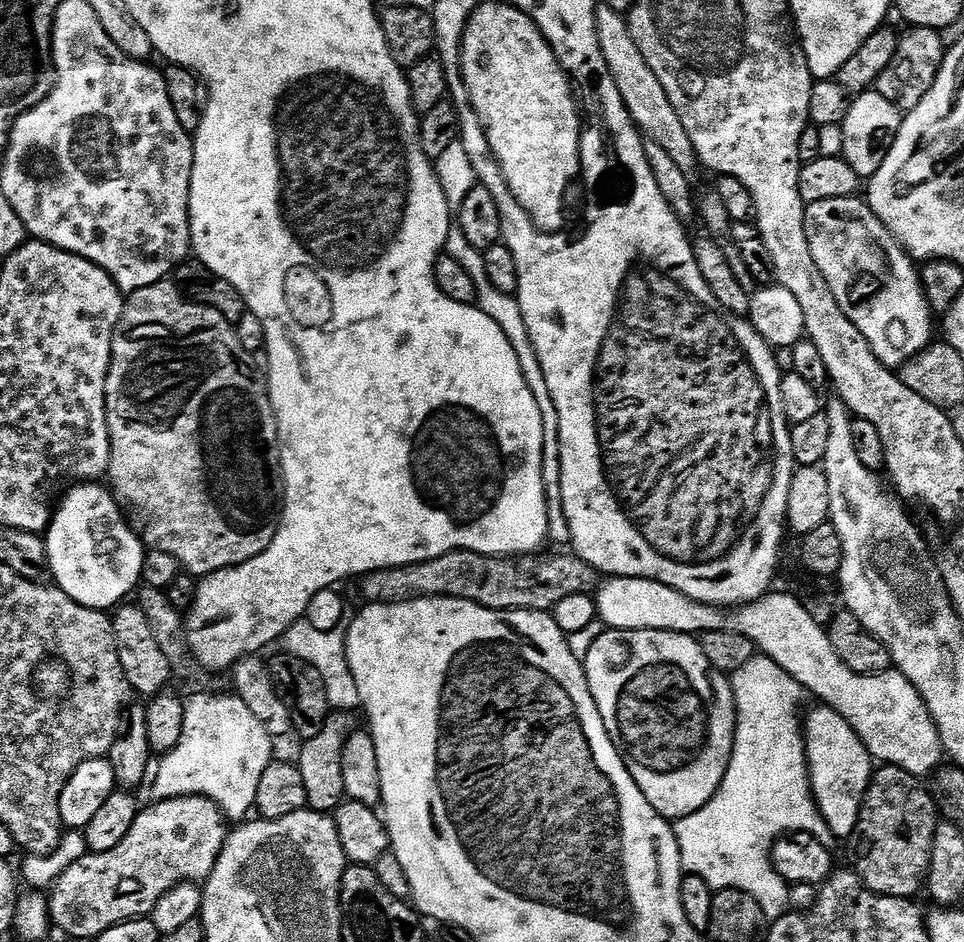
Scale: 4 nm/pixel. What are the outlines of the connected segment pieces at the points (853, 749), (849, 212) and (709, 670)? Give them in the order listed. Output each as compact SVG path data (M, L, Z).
M816 706L803 721L804 749L808 755L808 777L812 783L812 796L826 818L830 830L838 838L851 837L856 828L860 807L872 780L874 758L858 738L858 734L833 708Z
M856 196L814 202L805 207L804 225L806 238L810 242L810 254L814 254L814 262L822 278L826 278L838 306L858 329L863 343L872 347L871 355L875 359L881 360L888 368L899 370L906 361L933 343L934 311L924 288L921 269L896 239L896 235L876 217L867 202Z
M608 628L590 646L590 652L586 654L582 663L584 673L588 679L588 689L598 706L598 710L602 714L602 722L606 726L610 738L616 743L617 748L620 749L624 763L632 771L634 782L642 790L642 794L646 794L650 806L654 806L654 810L658 815L663 816L669 822L681 820L698 810L702 810L702 806L706 806L706 802L710 802L710 798L714 798L714 794L726 774L728 763L732 757L732 747L734 746L734 738L736 737L736 703L734 702L734 694L732 693L731 679L725 673L712 667L711 662L708 661L706 654L702 650L699 639L687 632Z

